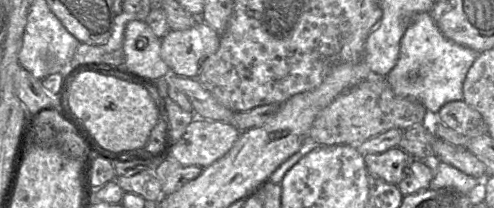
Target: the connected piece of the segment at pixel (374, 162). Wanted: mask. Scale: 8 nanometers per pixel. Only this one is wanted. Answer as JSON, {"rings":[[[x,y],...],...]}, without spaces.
{"rings":[[[399,147],[389,149],[381,154],[364,156],[369,175],[396,186],[402,181],[405,168],[410,166],[415,160],[413,156]]]}

